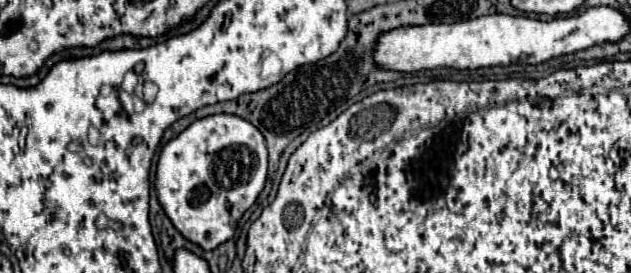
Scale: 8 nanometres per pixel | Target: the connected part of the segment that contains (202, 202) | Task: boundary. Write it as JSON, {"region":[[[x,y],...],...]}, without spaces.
{"region":[[[215,114],[195,120],[177,138],[169,140],[157,162],[157,198],[183,238],[201,246],[203,250],[215,250],[233,238],[239,218],[255,204],[267,178],[267,146],[263,134],[247,120],[231,114]]]}

